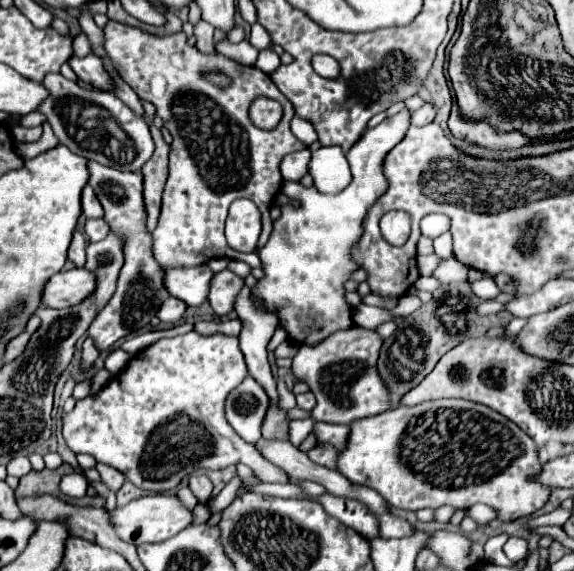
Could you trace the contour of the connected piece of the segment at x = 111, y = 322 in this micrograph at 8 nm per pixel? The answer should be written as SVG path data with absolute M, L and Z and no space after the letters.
M90 162L90 180L88 184L94 188L102 208L104 220L110 226L112 234L122 238L124 266L120 270L118 286L110 302L102 308L96 320L88 328L88 336L94 340L98 350L110 348L116 340L128 336L130 332L150 324L156 316L162 302L170 296L166 294L166 286L162 286L162 270L158 262L152 258L152 234L146 228L146 208L144 208L144 178L140 172L122 172L116 168L102 166L98 162Z

